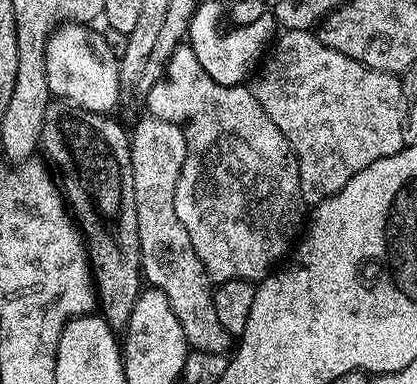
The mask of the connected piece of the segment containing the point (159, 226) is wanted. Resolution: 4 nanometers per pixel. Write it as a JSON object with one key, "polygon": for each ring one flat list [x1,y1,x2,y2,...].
{"polygon":[[148,114,142,115,143,118,137,124,137,129,132,129,131,139,129,141,129,149,131,150,131,170,133,171,133,181,135,182,135,214,139,222,139,250,141,251,141,275,144,283,151,288,163,290,163,294,167,296,167,302,171,302,171,310,175,310,175,318,179,318,179,326,183,326,183,334,187,338,190,349,194,352,223,352,228,353,231,348,231,338,227,334,227,330,223,330,223,325,219,323,218,316,215,315,215,302,213,301,213,288,203,262,199,258,199,254,195,254,195,246,191,246,191,238,187,235,187,230,183,230,183,222,179,222,179,214,175,214,175,186,181,177,181,170,187,163,189,151,187,150,187,142,183,130,177,125,160,120]]}

